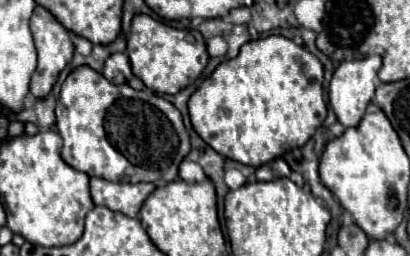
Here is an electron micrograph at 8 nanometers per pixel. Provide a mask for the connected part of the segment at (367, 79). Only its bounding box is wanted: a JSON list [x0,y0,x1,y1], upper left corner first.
[328,56,380,128]

